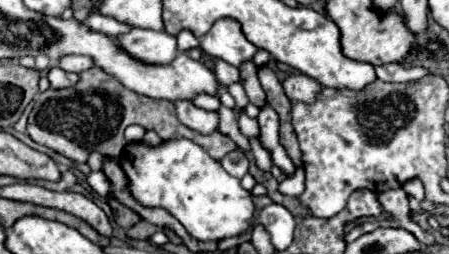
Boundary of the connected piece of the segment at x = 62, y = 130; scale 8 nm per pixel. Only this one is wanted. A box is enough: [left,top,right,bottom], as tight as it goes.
[27,68,237,162]

